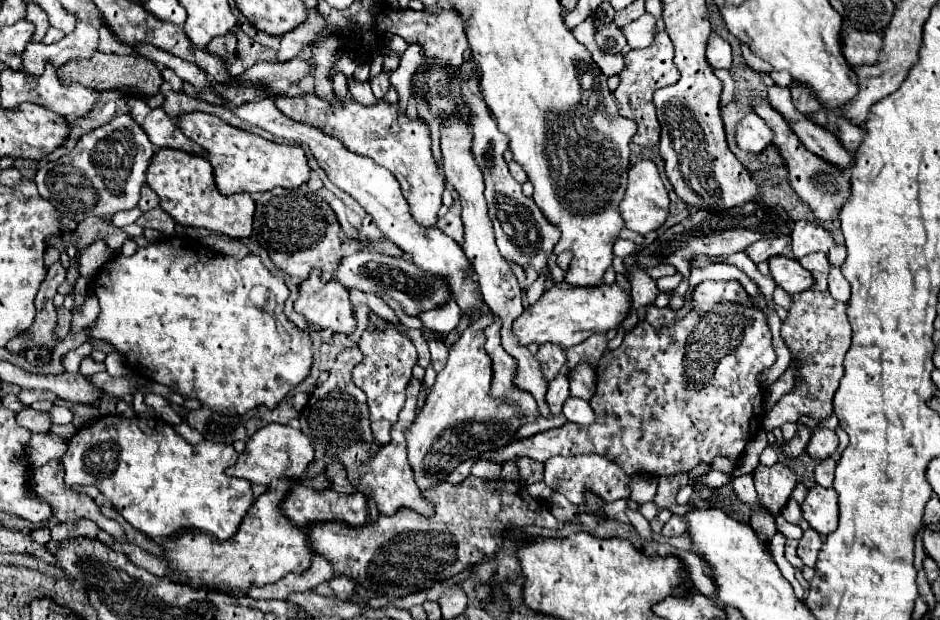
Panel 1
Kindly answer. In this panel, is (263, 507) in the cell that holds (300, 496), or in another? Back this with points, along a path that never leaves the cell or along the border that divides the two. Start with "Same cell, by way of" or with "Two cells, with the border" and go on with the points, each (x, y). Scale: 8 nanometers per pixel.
Two cells, with the border (293, 481), (292, 491), (287, 495), (287, 498), (281, 503), (280, 508), (281, 511), (297, 527), (299, 527), (299, 529), (305, 531)

